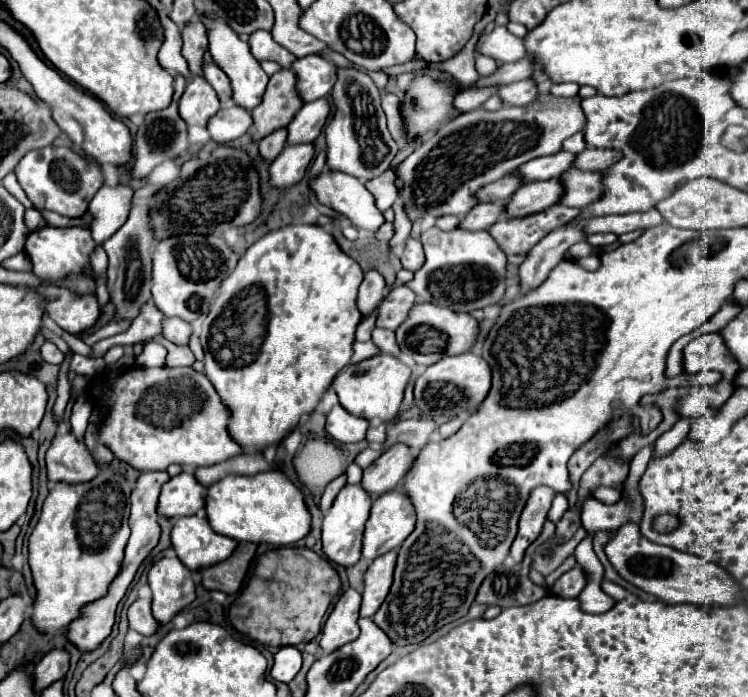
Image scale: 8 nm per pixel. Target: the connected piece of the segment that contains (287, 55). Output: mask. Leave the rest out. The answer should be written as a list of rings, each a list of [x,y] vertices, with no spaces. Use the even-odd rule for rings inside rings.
[[[254,31],[250,35],[248,45],[250,45],[252,55],[258,61],[276,61],[278,65],[282,65],[286,69],[296,61],[296,57],[290,51],[286,51],[284,47],[280,47],[268,31]]]

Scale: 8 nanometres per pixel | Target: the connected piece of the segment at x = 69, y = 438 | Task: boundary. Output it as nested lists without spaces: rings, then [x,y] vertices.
[[[58,433],[46,451],[46,469],[50,483],[88,483],[96,477],[98,467],[86,453],[84,443],[78,443],[72,433]]]

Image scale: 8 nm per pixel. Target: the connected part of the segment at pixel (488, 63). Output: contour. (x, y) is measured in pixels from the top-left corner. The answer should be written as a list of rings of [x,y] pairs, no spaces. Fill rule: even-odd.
[[[476,55],[476,71],[478,71],[480,77],[492,75],[492,73],[496,73],[496,69],[498,69],[498,65],[496,65],[494,59],[484,57],[484,55]]]

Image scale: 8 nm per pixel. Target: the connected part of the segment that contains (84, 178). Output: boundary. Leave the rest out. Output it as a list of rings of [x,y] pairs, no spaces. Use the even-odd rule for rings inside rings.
[[[50,147],[40,151],[30,151],[26,163],[16,165],[16,177],[34,209],[54,211],[64,217],[82,217],[88,209],[88,203],[96,191],[104,185],[102,169],[96,163],[88,163],[84,157],[74,153],[70,147]]]

